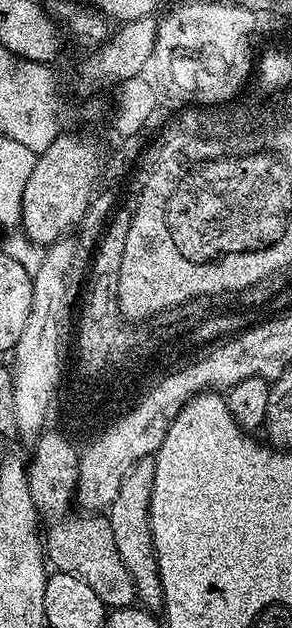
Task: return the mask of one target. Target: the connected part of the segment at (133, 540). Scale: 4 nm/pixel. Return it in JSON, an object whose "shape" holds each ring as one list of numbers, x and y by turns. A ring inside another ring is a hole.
{"shape":[[153,458,139,460,123,480,119,488,119,496,115,496,107,511,111,532,115,535,115,546,119,548,119,556,123,564,127,564,127,570,131,572,131,580,137,589,137,602,150,612,160,611,163,606,163,588,159,580,157,555,153,553,153,537,149,523,149,505,154,480]]}

